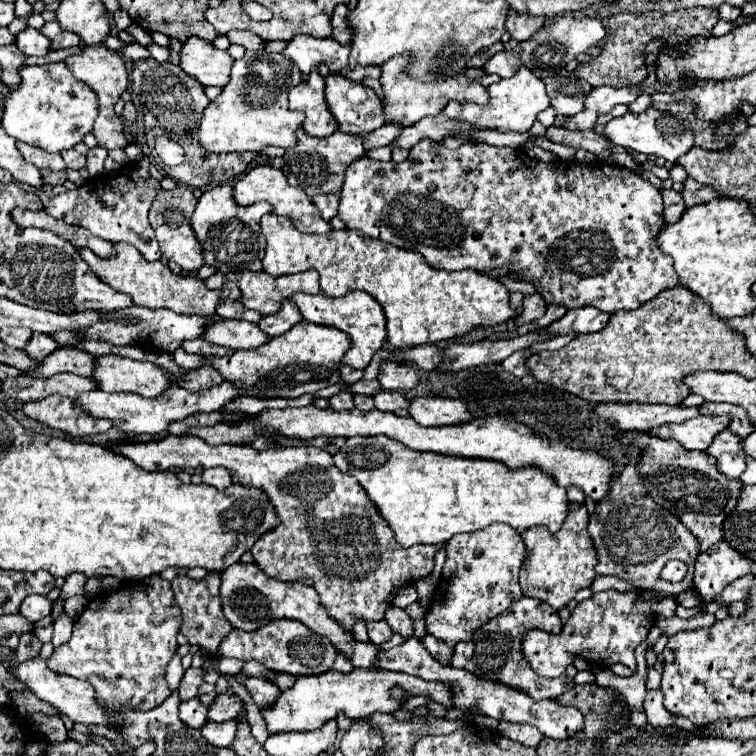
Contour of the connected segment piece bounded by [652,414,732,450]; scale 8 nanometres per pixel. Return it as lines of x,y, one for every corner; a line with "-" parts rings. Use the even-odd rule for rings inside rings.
698,416
682,424
664,424
652,430
662,440
676,440
686,450
708,450
712,440
730,426
732,416

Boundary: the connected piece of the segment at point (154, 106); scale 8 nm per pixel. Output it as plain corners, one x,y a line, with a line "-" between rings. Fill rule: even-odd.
150,58
150,60
136,60
132,64
130,86
134,100
138,100
144,112
144,134
150,150
154,150
154,140
164,134
184,148
186,164
196,158
212,156
212,152
204,150
196,138
202,112
210,104
208,96
204,94
204,86
196,78
190,78
180,66
174,66
172,62
160,64
154,58

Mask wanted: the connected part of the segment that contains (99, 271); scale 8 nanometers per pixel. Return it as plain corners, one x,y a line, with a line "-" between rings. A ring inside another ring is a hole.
116,244
116,256
112,258
100,258
92,250
82,248
80,256
90,264
96,276
116,288
118,292
124,292
132,296
136,306
144,308
168,308
178,314
200,314
200,316
210,316
216,312
216,306
222,302
222,292
220,290
210,290
198,276
180,276
174,274
164,262
148,262
144,256
128,244

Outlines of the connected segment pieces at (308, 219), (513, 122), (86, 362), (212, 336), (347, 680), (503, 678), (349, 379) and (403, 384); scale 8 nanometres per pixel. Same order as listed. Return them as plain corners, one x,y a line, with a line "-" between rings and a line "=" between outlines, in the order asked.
256,166
252,168
248,174
242,174
238,178
238,182
234,184
234,198
240,206
250,206
250,204
256,204
256,202
270,202
274,206
274,212
280,214
280,216
288,216
294,226
300,230
300,232
308,232
308,234
326,234
332,230
332,224
326,222
318,208
314,206
314,202
304,194
304,190
300,190
300,186
290,186
286,176
282,174
282,170
276,170
272,166
=
524,64
512,78
500,80
500,82
488,86
488,92
490,92
490,102
486,106
478,106
474,102
468,104
468,102
452,100
444,108
444,114
448,118
456,118
462,122
476,122
476,126
480,126
482,130
488,128
488,130
500,130
500,132
508,132
508,130
526,132
534,124
538,112
542,112
550,106
550,98
544,90
544,82
538,76
534,76
532,70
526,68
=
64,346
64,348
56,350
56,354
52,354
52,358
46,358
44,362
40,362
40,370
32,370
28,374
50,378
60,372
72,372
78,376
92,376
94,356
84,350
=
220,320
216,326
210,326
204,332
204,338
212,344
226,346
232,350
258,348
264,342
270,342
270,336
264,334
256,324
246,320
=
354,668
348,674
330,670
318,676
300,676
296,680
296,686
282,692
280,698
276,700
276,706
264,710
264,718
268,724
270,734
278,732
308,732
308,730
318,730
322,724
328,720
338,718
342,712
344,716
352,720
362,720
372,714
394,714
404,706
404,700
392,698
392,688
402,688
408,698
412,696
426,696
438,704
442,704
446,710
454,708
454,688
448,682
428,682
410,674
400,674
400,672
388,672
388,670
364,670
364,668
=
522,596
508,610
504,610
502,614
492,618
492,622
488,622
484,628
480,628
480,632
474,636
474,640
460,642
456,646
452,666
468,670
470,674
484,678
484,680
498,680
498,682
504,682
508,686
520,688
522,692
530,694
534,700
546,700
546,698
554,700
560,694
572,690
574,680
568,676
560,676
560,678
550,680
550,678
538,676
532,670
532,666
528,664
528,660
524,658
524,652
522,652
522,640
530,630
544,630
548,634
560,634
562,622
560,622
558,612
552,606
548,606
540,600
=
348,364
342,366
342,382
354,384
354,382
358,382
362,376
364,376
364,370
356,370
356,368
348,366
=
384,362
380,368
380,386
384,390
412,390
418,386
418,382
418,372
412,370
408,364

